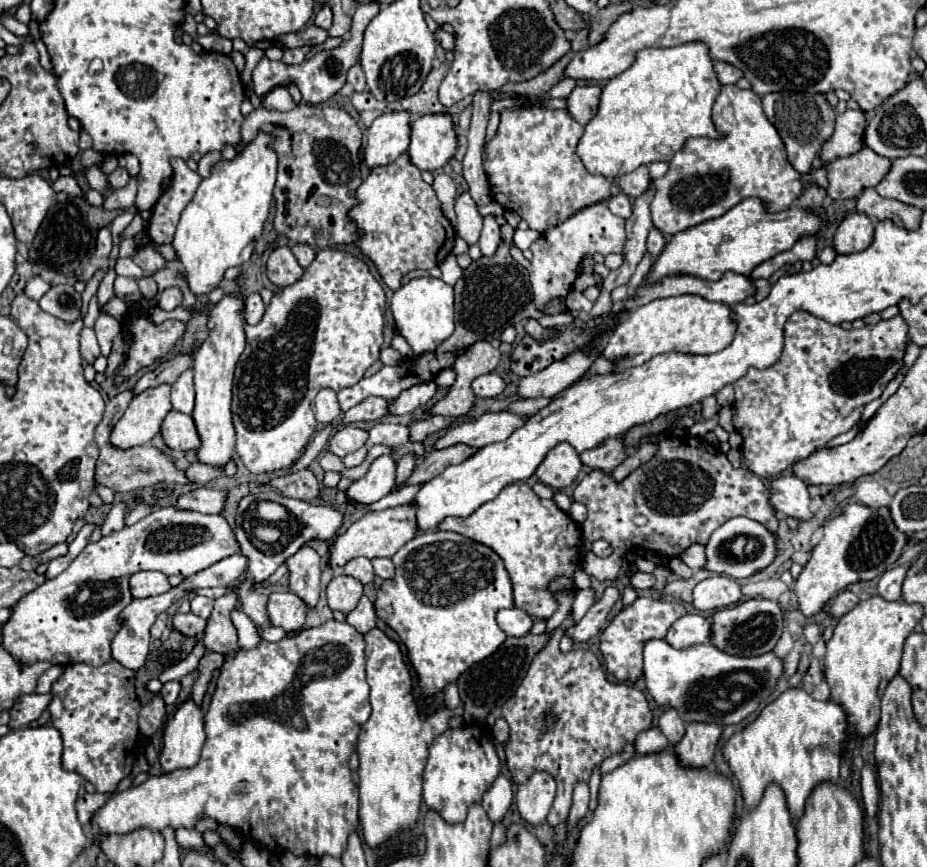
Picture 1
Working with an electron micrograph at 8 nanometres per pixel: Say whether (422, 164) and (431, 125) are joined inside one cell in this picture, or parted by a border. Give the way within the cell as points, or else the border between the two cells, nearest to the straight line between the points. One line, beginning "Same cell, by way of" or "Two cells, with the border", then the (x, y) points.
Same cell, by way of (424, 154)

